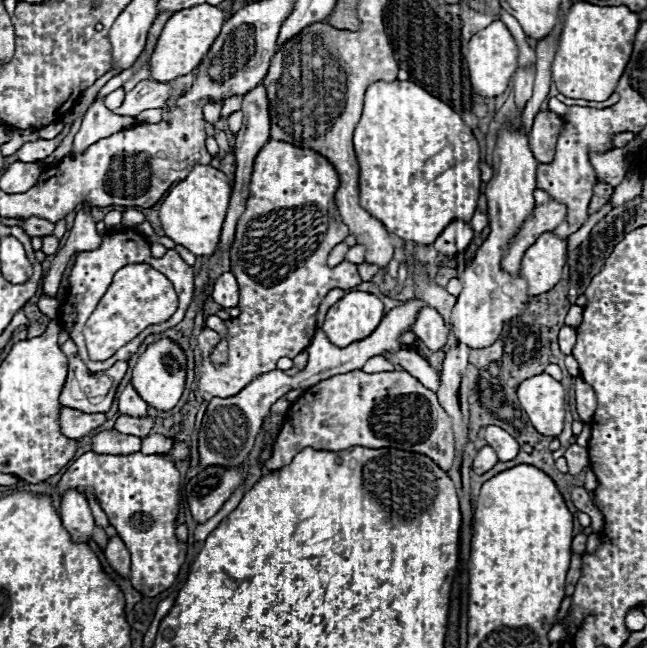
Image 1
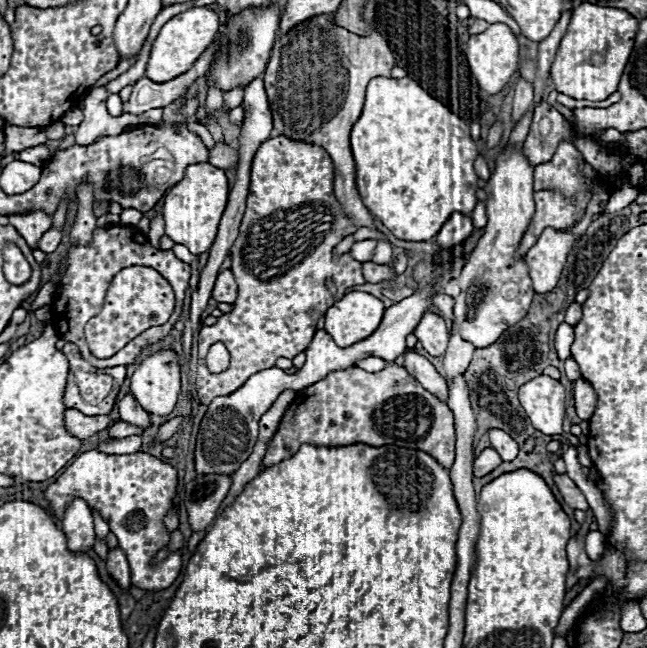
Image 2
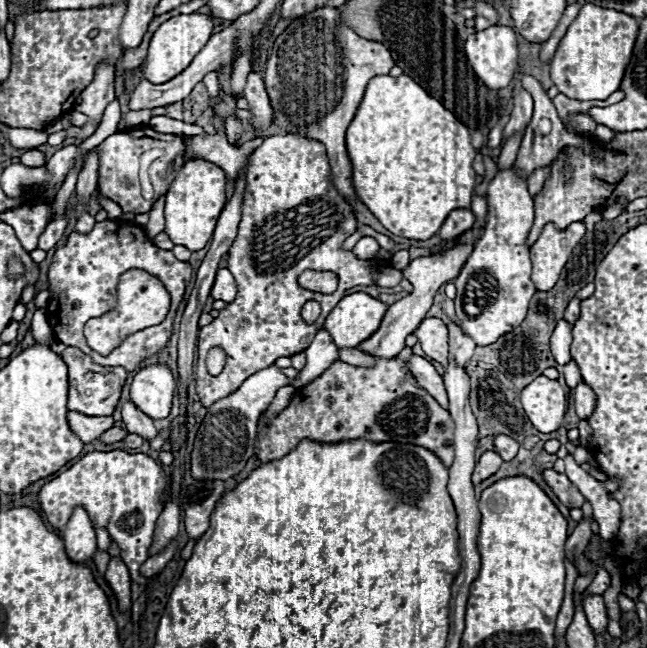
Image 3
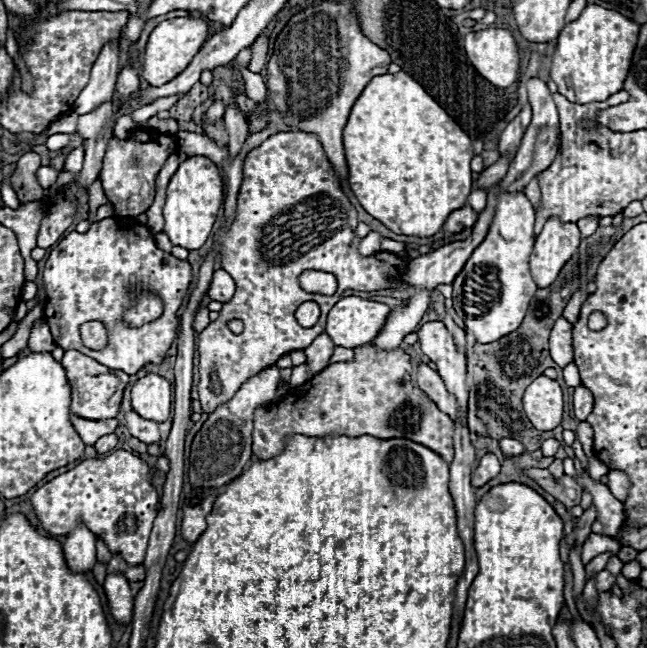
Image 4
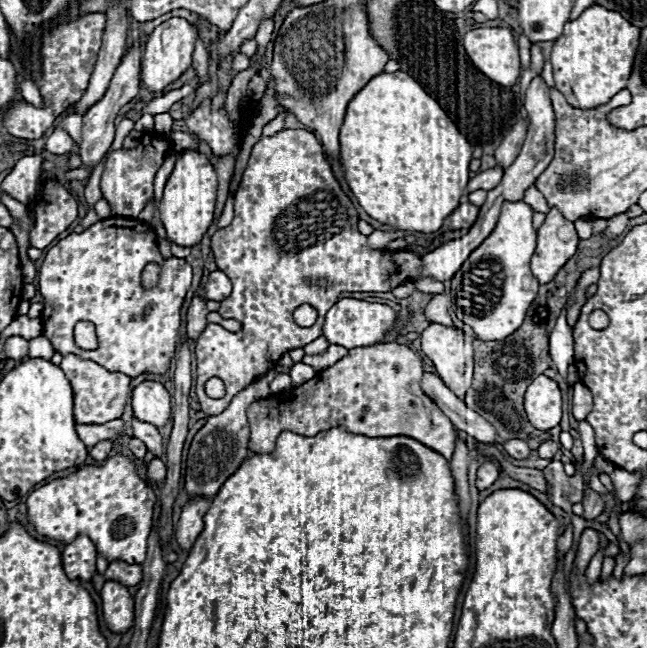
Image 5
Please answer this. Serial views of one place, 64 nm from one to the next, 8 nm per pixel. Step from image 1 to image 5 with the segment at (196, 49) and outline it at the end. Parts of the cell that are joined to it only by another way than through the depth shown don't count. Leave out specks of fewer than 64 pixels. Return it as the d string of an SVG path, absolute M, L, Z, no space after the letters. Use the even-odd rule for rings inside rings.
M170 18L162 22L158 28L154 28L154 32L148 36L146 52L142 58L142 84L148 92L152 94L164 92L166 86L176 82L190 68L196 38L198 38L198 28L184 18Z

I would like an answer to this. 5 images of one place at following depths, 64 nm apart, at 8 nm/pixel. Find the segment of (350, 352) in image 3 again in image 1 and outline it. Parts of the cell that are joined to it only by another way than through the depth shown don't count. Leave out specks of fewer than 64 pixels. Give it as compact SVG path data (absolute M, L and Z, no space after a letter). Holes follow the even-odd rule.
M374 356L374 358L370 358L370 360L362 366L364 372L386 372L386 370L392 370L392 368L394 368L394 364L388 362L388 360L382 358L382 356Z

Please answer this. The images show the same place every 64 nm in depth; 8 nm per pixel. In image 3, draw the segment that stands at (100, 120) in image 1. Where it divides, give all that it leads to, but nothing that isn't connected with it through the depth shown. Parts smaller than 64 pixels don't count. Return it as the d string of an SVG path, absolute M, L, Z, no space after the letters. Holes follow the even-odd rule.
M100 62L96 66L94 80L80 92L74 110L92 118L92 124L86 124L80 130L80 140L86 140L98 128L104 108L114 100L114 66L108 62ZM144 109L140 111L131 111L125 115L124 122L128 126L138 126L138 124L146 124L150 120L151 109Z

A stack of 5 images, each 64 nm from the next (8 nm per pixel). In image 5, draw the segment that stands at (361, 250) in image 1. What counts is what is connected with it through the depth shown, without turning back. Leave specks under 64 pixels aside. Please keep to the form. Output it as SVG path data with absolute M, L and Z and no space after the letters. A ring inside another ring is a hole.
M374 230L370 236L368 236L368 246L370 248L378 248L382 250L388 242L392 242L392 234L390 232L382 232L382 230Z

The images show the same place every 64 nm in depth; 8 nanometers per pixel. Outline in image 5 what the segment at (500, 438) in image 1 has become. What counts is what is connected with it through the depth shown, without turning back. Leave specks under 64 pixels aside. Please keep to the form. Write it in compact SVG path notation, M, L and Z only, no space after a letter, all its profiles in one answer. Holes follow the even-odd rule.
M514 438L514 440L508 440L506 444L504 444L504 448L506 448L506 452L512 456L512 458L516 458L516 460L526 460L528 456L530 456L530 448L528 448L528 444L524 442L524 440L518 440L518 438Z

